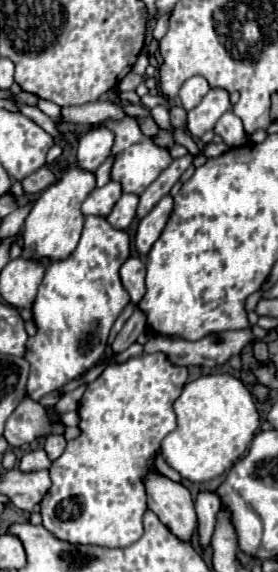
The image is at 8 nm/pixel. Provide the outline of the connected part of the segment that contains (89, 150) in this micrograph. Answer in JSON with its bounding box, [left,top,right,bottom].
[77,128,113,172]

